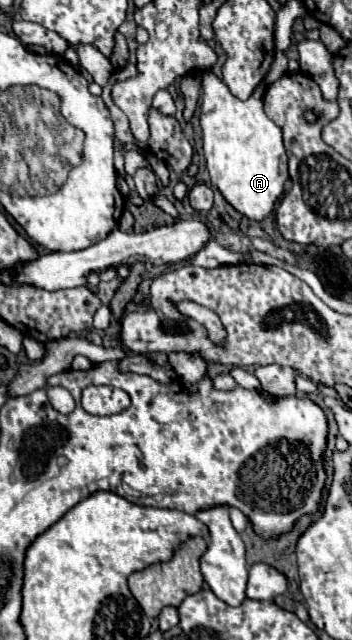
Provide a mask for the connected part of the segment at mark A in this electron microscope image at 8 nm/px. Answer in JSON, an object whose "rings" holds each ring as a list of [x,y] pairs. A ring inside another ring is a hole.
{"rings":[[[211,71],[203,75],[201,129],[211,183],[217,185],[225,201],[235,211],[255,221],[263,221],[273,213],[289,177],[281,129],[265,115],[263,93],[265,83],[261,83],[247,101],[241,101],[231,95],[227,85]]]}

